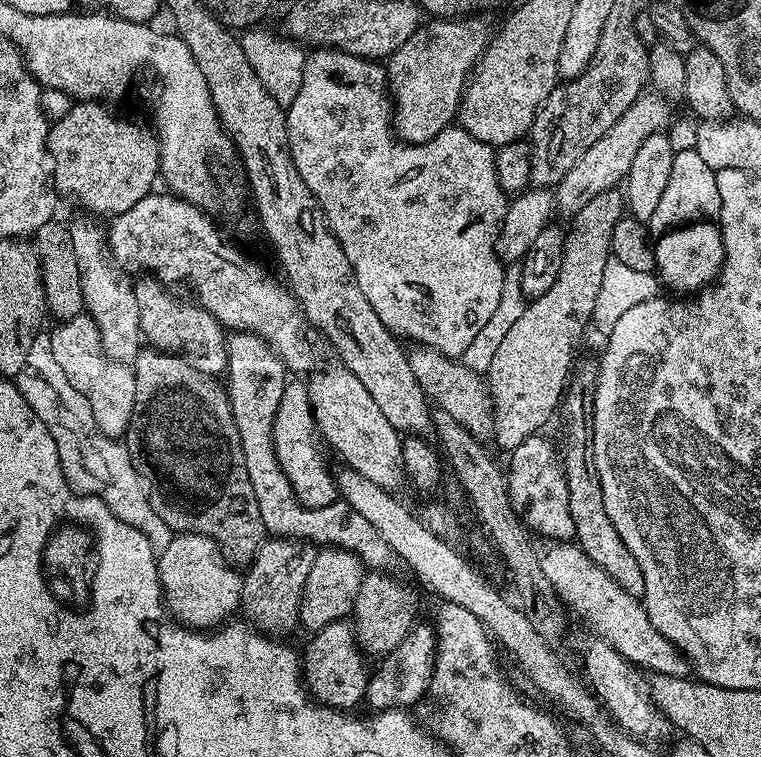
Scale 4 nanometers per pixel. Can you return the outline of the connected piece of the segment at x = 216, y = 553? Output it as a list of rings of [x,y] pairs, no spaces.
[[[193,532],[173,535],[170,546],[159,551],[158,574],[160,575],[160,589],[164,591],[164,603],[171,619],[186,628],[215,630],[231,617],[228,615],[232,611],[237,611],[240,608],[242,586],[244,585],[241,573],[229,561],[225,560],[220,547],[208,536],[194,534]]]

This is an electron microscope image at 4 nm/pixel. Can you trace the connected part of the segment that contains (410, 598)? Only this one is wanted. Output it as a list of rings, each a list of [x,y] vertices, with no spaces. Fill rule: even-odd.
[[[372,570],[365,573],[361,582],[354,611],[352,613],[353,632],[356,643],[365,655],[382,658],[394,650],[415,627],[418,612],[418,594],[414,587],[390,575],[384,570]]]

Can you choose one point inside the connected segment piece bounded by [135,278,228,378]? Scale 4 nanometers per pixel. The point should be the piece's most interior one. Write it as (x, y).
(171, 325)

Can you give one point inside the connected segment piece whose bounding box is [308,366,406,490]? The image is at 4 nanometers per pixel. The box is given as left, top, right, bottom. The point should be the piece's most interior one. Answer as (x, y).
(347, 418)

